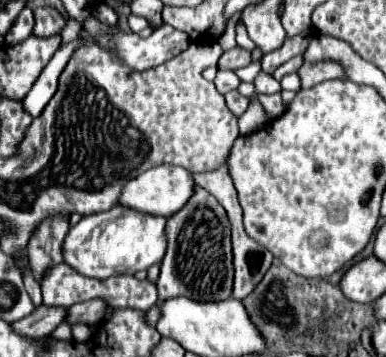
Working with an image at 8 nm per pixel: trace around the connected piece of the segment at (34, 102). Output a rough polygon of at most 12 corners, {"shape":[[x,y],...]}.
{"shape":[[73,45],[61,47],[21,101],[25,113],[41,115],[57,91]]}

